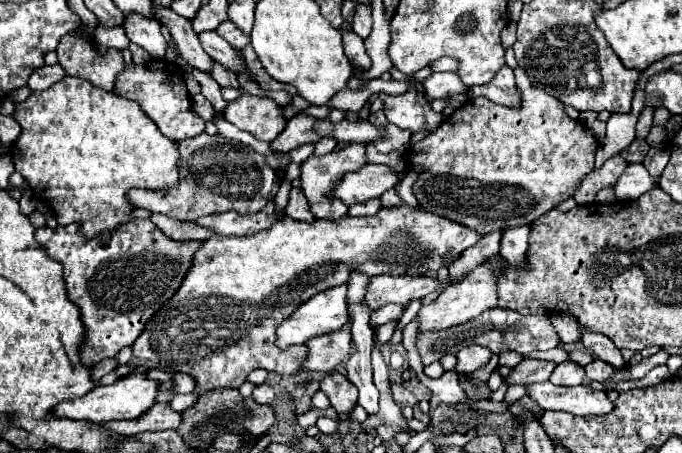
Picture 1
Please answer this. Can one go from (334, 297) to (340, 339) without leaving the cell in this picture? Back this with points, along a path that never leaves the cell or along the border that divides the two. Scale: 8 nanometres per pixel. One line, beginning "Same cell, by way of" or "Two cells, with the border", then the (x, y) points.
Two cells, with the border (306, 343), (310, 339), (316, 338), (317, 336), (322, 336), (323, 334), (328, 334), (329, 332), (340, 330), (346, 324), (346, 321), (350, 321)

